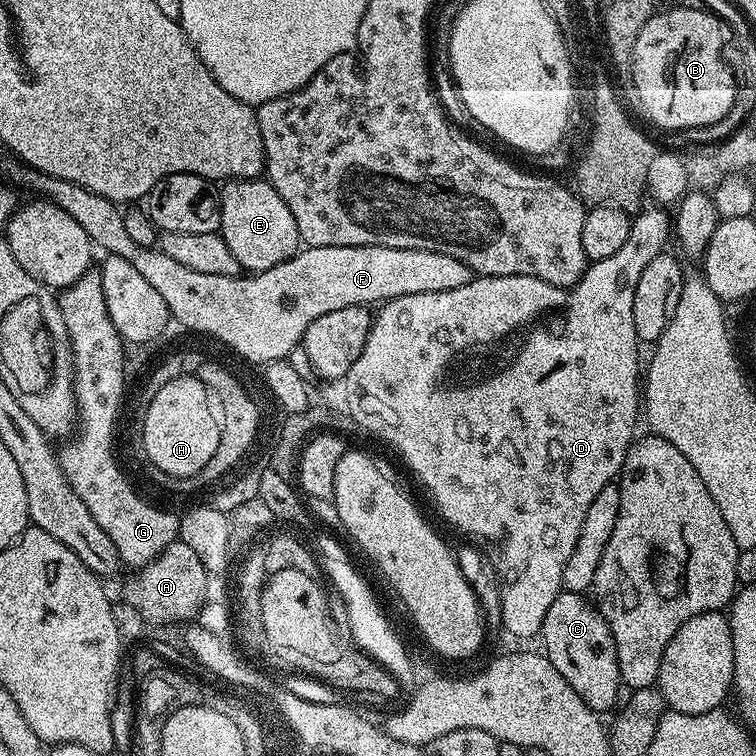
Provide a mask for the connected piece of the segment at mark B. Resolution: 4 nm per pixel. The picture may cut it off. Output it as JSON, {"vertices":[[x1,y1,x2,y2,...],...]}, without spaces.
{"vertices":[[703,7,696,8,668,8,665,12,657,11,646,22,646,26,642,26,642,30,638,34,638,42,634,42,634,50,632,51,632,62,630,65,630,73,632,72,632,84,636,87,636,96,640,99,640,104,644,107,644,112,657,124,661,130,675,130,690,127,708,127,711,124,719,122,724,115,734,106,735,98,735,80,731,76,731,70,727,68,724,61,722,51,726,43,726,36,720,33,722,27,721,21,716,18,711,12]]}

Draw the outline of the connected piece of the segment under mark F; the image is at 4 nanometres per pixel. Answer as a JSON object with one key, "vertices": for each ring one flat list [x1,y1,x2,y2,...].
{"vertices":[[8,158,4,172,17,189,33,188,36,194,66,210,66,214,70,214,70,218,74,218,78,226,86,230,93,245,99,251,101,248,101,253,126,258,126,262,130,262,130,266,134,266,134,270,138,270,138,274,142,274,142,278,146,278,146,282,150,282,150,286,154,286,154,290,162,294,162,302,166,302,168,315,175,323,177,320,182,327,189,328,192,332,213,336,218,343,233,348,242,359,257,366,285,359,290,350,294,350,303,341,310,322,314,322,314,318,322,318,322,314,330,314,330,310,343,310,346,306,379,306,406,294,438,294,446,290,458,290,458,286,466,286,474,278,472,268,466,266,466,262,458,262,458,258,450,258,450,254,438,254,434,250,391,249,390,246,304,246,286,262,278,262,278,266,270,266,270,270,265,272,238,276,198,274,198,270,190,270,187,266,174,262,174,258,161,252,159,247,143,248,134,242,123,226,123,211,113,201,74,182,47,176,15,158]]}

